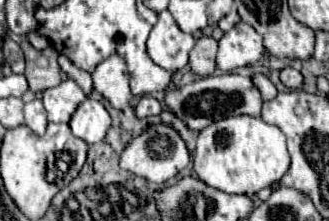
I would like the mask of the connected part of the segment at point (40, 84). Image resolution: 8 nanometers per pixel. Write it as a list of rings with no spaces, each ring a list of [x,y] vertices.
[[[24,41],[24,43],[20,43],[20,47],[26,57],[24,75],[34,93],[54,87],[62,81],[62,71],[58,67],[58,51],[52,45],[46,47],[44,51],[38,51],[28,41]]]

